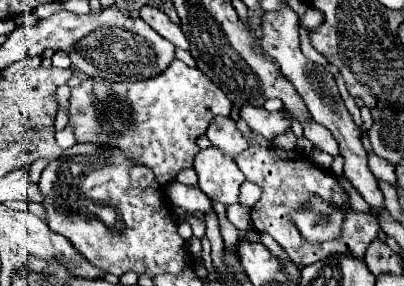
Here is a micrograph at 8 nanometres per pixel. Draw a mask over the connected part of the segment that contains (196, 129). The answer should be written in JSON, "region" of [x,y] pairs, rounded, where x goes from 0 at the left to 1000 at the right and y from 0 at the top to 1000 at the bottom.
{"region":[[[431,210],[406,259],[351,287],[272,287],[218,273],[178,308],[173,434],[193,497],[287,490],[307,538],[386,608],[406,650],[455,587],[475,580],[490,538],[485,483],[500,476],[530,406],[569,406],[574,357],[554,322],[490,238]]]}

